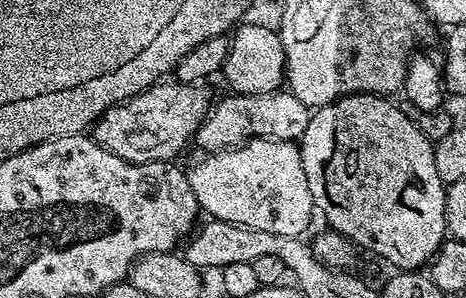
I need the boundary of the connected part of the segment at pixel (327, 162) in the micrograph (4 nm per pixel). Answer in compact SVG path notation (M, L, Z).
M354 93L351 97L342 97L330 105L317 106L310 114L310 122L300 139L302 151L302 162L304 163L304 175L308 175L308 191L312 191L315 210L327 221L329 228L333 232L339 233L341 237L346 237L359 250L367 249L370 253L375 253L382 261L387 261L398 271L418 271L429 266L437 255L442 242L447 240L446 232L446 190L447 186L440 179L436 171L434 162L434 146L431 138L426 138L418 130L418 125L409 117L411 114L405 108L397 109L393 105L393 100L377 93Z

